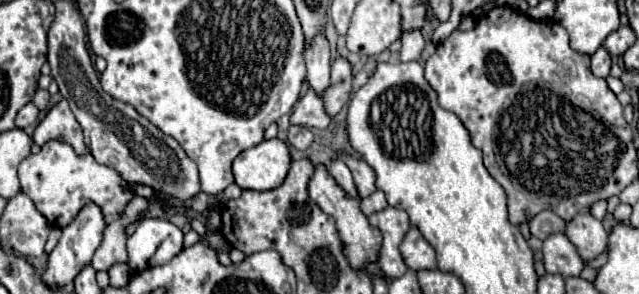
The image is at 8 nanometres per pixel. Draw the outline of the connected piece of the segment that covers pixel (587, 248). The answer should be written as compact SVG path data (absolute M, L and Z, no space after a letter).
M589 212L577 214L573 220L569 220L563 232L583 260L599 256L607 246L607 230L603 228L601 220L593 218Z

